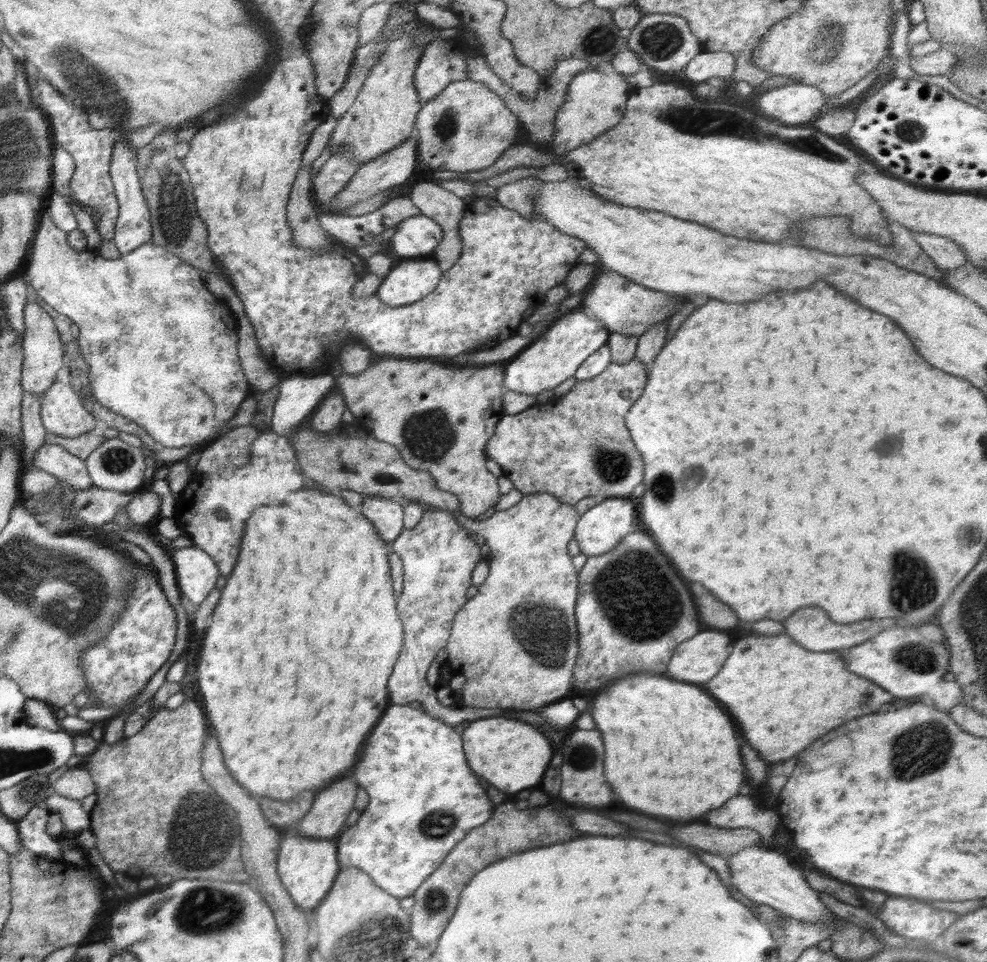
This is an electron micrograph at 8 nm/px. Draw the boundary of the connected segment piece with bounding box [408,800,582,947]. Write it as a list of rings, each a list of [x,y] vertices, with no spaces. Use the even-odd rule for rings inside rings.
[[[512,801],[502,802],[496,806],[496,810],[490,818],[480,826],[473,828],[468,836],[465,836],[448,855],[444,862],[411,894],[415,904],[410,908],[411,944],[424,946],[437,942],[455,913],[459,896],[470,879],[483,868],[516,853],[526,852],[530,849],[550,846],[556,842],[566,842],[582,831],[574,832],[570,826],[571,820],[562,816],[561,810],[556,810],[555,804],[516,810]]]

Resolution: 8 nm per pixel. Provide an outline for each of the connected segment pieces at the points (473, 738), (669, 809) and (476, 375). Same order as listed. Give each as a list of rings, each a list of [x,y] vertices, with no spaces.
[[[504,717],[471,721],[461,737],[470,770],[506,794],[536,787],[532,784],[542,778],[552,758],[550,742],[536,728],[517,719]]]
[[[634,674],[634,676],[624,676],[622,680],[614,680],[614,684],[608,684],[600,690],[600,694],[604,698],[594,698],[594,702],[590,704],[589,712],[592,718],[595,720],[595,729],[602,732],[602,738],[604,738],[604,770],[606,770],[606,782],[612,784],[614,792],[632,808],[638,808],[638,810],[644,810],[648,814],[654,814],[654,816],[664,816],[664,818],[670,818],[670,820],[680,820],[680,822],[697,822],[702,814],[706,814],[708,810],[714,810],[718,806],[722,806],[722,802],[726,802],[728,798],[732,798],[734,794],[742,792],[742,786],[744,784],[744,764],[742,764],[742,758],[740,758],[740,748],[738,748],[738,742],[734,738],[734,730],[732,730],[732,724],[730,724],[730,718],[726,716],[726,712],[722,710],[722,706],[718,704],[718,700],[713,698],[708,692],[702,692],[698,686],[692,686],[692,683],[685,683],[679,680],[674,680],[670,676],[664,678],[666,674],[652,675],[650,674]]]
[[[396,357],[373,358],[372,362],[365,368],[365,371],[357,375],[352,376],[337,371],[335,374],[335,386],[341,391],[343,399],[345,400],[345,406],[355,416],[357,424],[370,429],[371,435],[374,436],[375,439],[393,444],[408,466],[419,471],[429,472],[432,478],[434,478],[436,488],[454,494],[458,498],[459,510],[461,513],[470,519],[474,519],[488,512],[501,498],[497,477],[490,473],[486,467],[488,458],[486,456],[485,446],[490,440],[490,437],[494,434],[498,421],[505,415],[504,407],[502,406],[502,395],[505,391],[503,382],[505,375],[504,369],[507,362],[498,361],[496,363],[488,363],[487,365],[456,365],[443,363],[443,361],[444,360],[434,359],[398,359]]]

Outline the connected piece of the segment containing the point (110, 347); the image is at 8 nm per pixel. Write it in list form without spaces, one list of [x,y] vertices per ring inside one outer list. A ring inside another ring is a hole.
[[[47,207],[26,272],[28,284],[39,298],[78,326],[78,346],[89,366],[90,388],[95,399],[112,412],[143,426],[166,448],[198,445],[204,448],[212,443],[228,431],[227,422],[250,390],[237,353],[238,326],[230,318],[228,308],[204,286],[200,276],[197,268],[151,241],[114,260],[99,253],[94,256],[88,250],[78,251],[68,245],[68,232],[58,228],[54,212]]]

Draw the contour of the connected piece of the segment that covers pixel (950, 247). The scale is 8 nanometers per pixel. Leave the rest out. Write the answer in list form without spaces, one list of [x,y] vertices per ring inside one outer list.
[[[911,231],[913,239],[942,271],[952,272],[968,262],[965,252],[953,240],[945,236]]]

